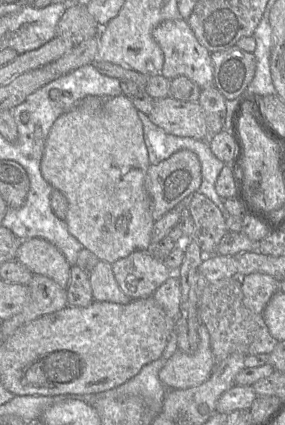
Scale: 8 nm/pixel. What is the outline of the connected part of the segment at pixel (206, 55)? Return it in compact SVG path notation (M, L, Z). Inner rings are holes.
M186 20L165 21L153 30L152 36L164 54L164 64L160 75L169 80L178 76L185 76L195 82L200 89L214 85L211 53L198 42Z

